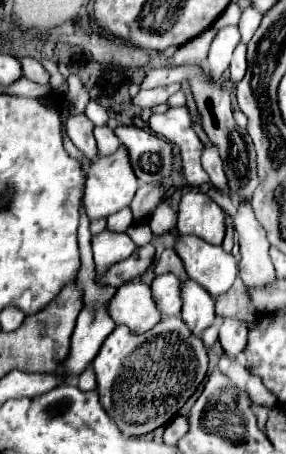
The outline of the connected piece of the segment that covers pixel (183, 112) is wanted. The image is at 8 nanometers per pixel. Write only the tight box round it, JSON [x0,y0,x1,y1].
[148,106,208,186]

